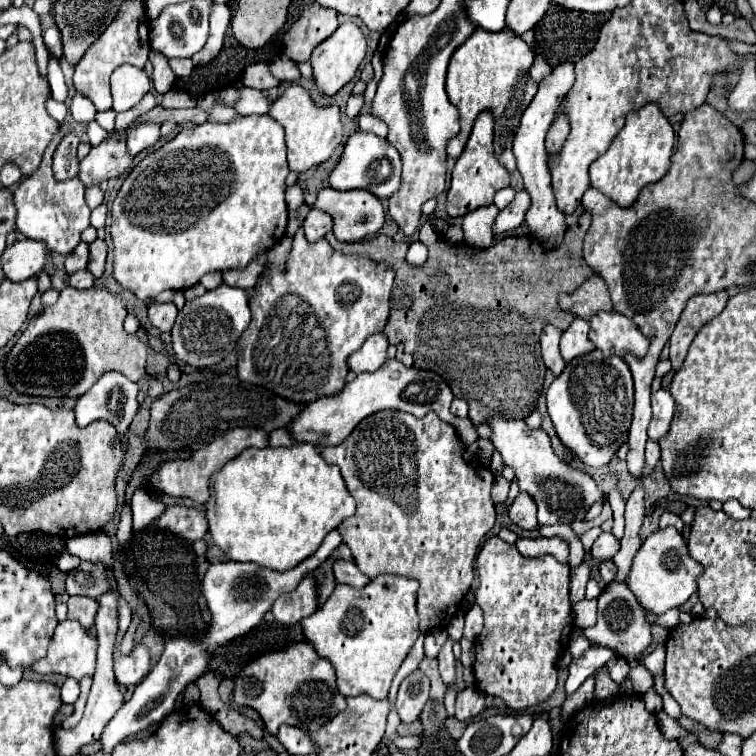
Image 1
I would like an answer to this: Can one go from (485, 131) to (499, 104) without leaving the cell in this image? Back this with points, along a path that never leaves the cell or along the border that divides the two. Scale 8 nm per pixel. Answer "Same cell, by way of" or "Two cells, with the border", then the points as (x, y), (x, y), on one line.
Two cells, with the border (457, 159), (461, 156), (469, 140), (475, 119), (481, 114), (481, 111), (491, 110), (495, 116), (493, 147), (496, 158), (505, 166)

